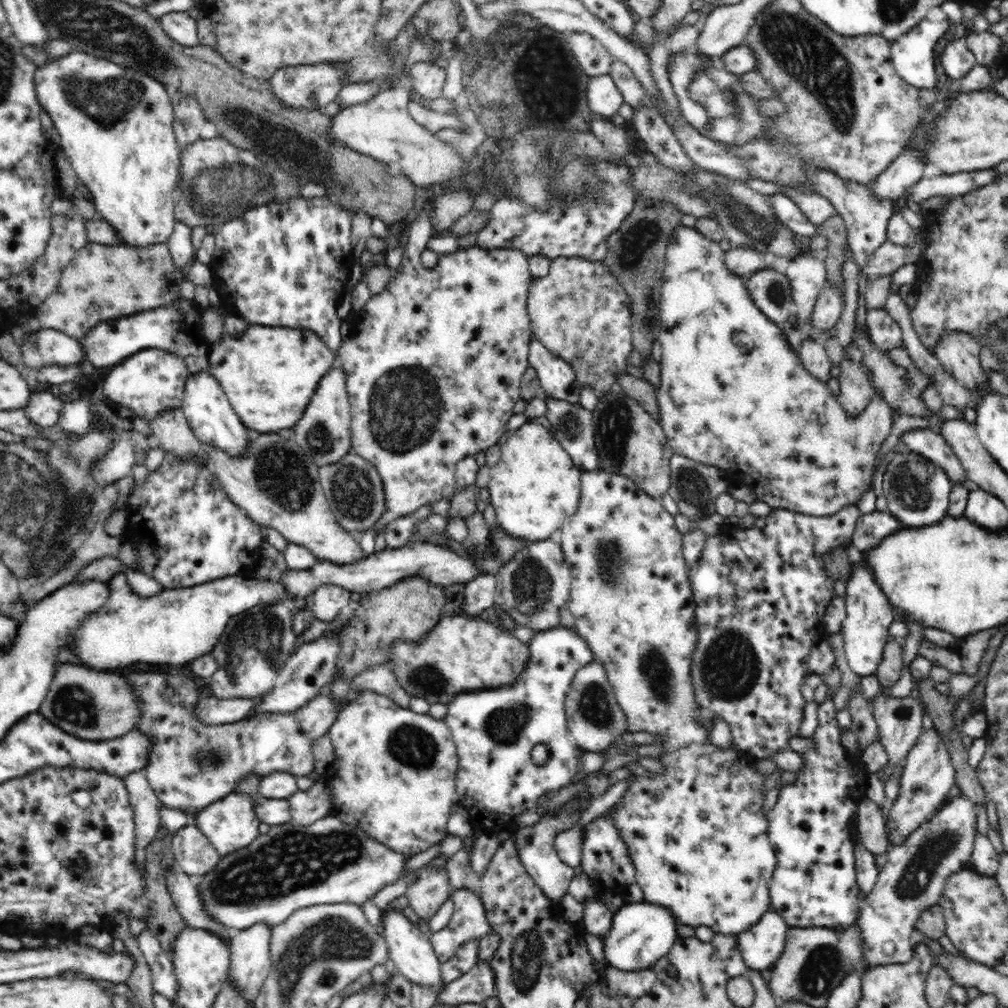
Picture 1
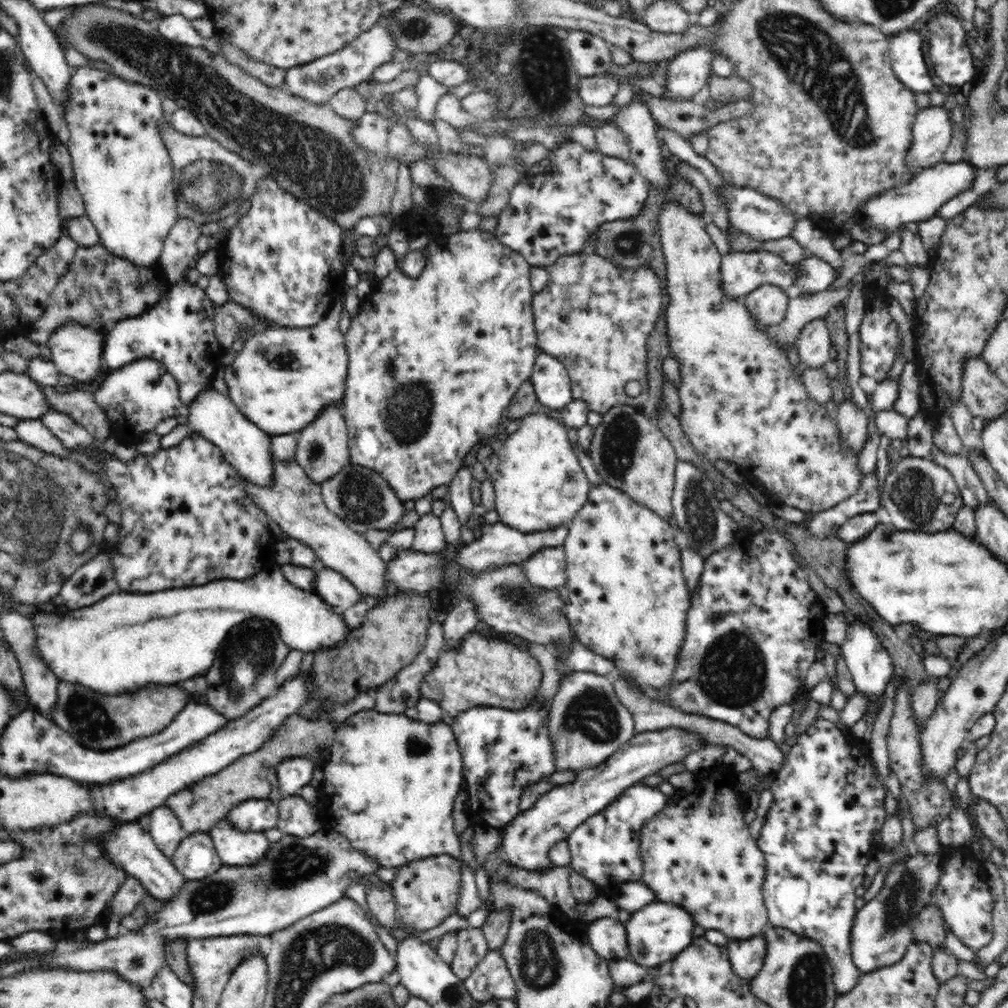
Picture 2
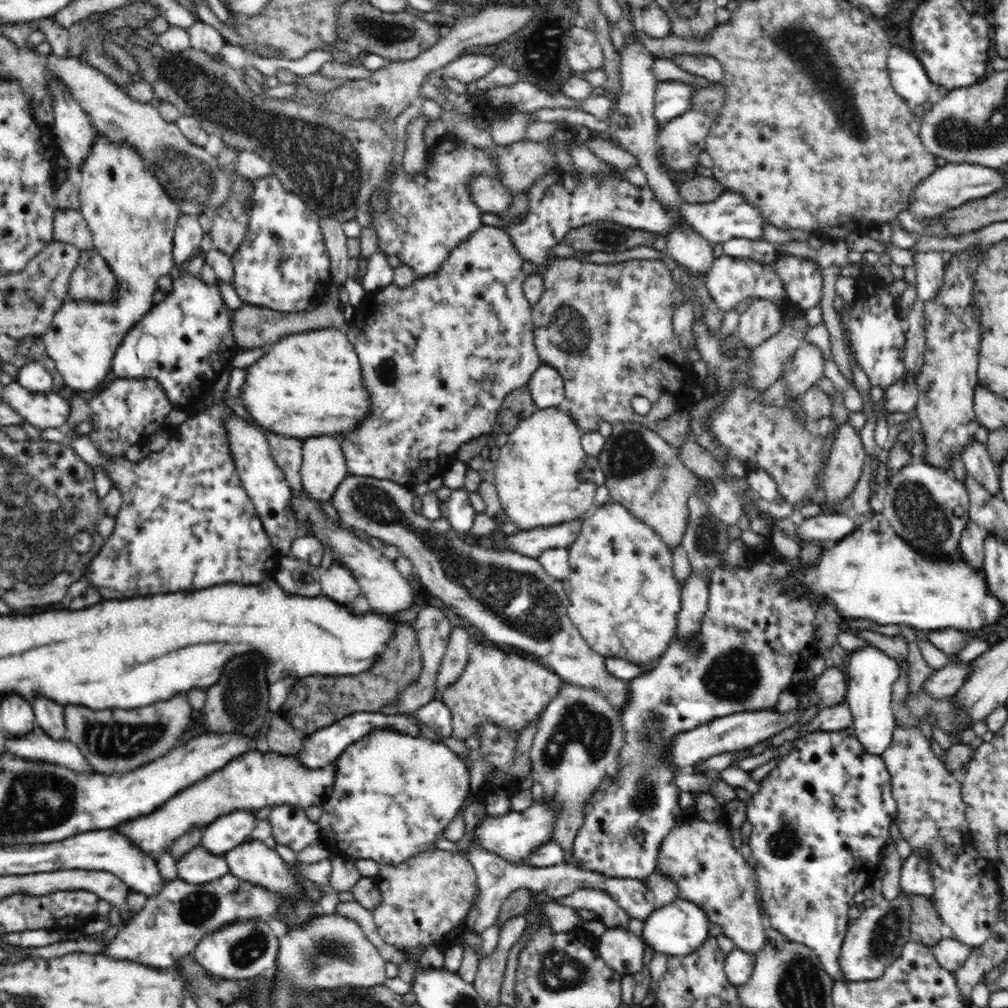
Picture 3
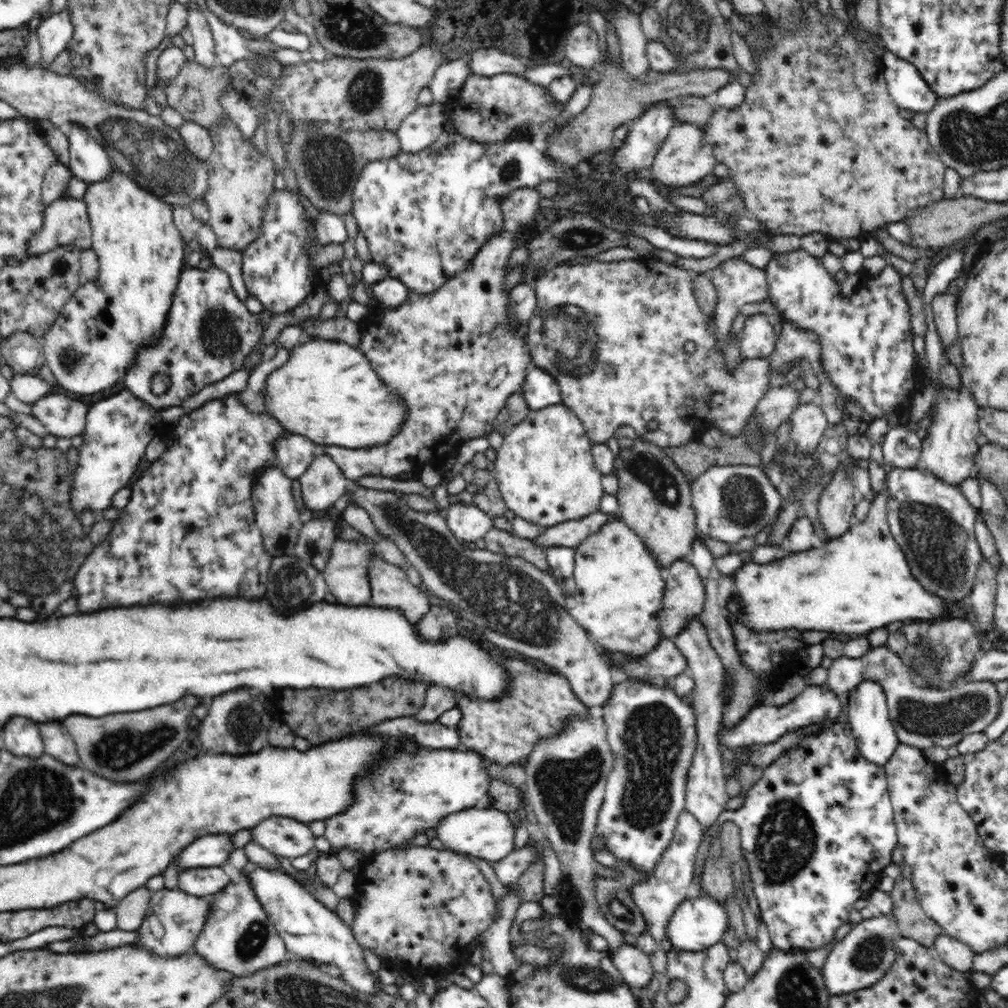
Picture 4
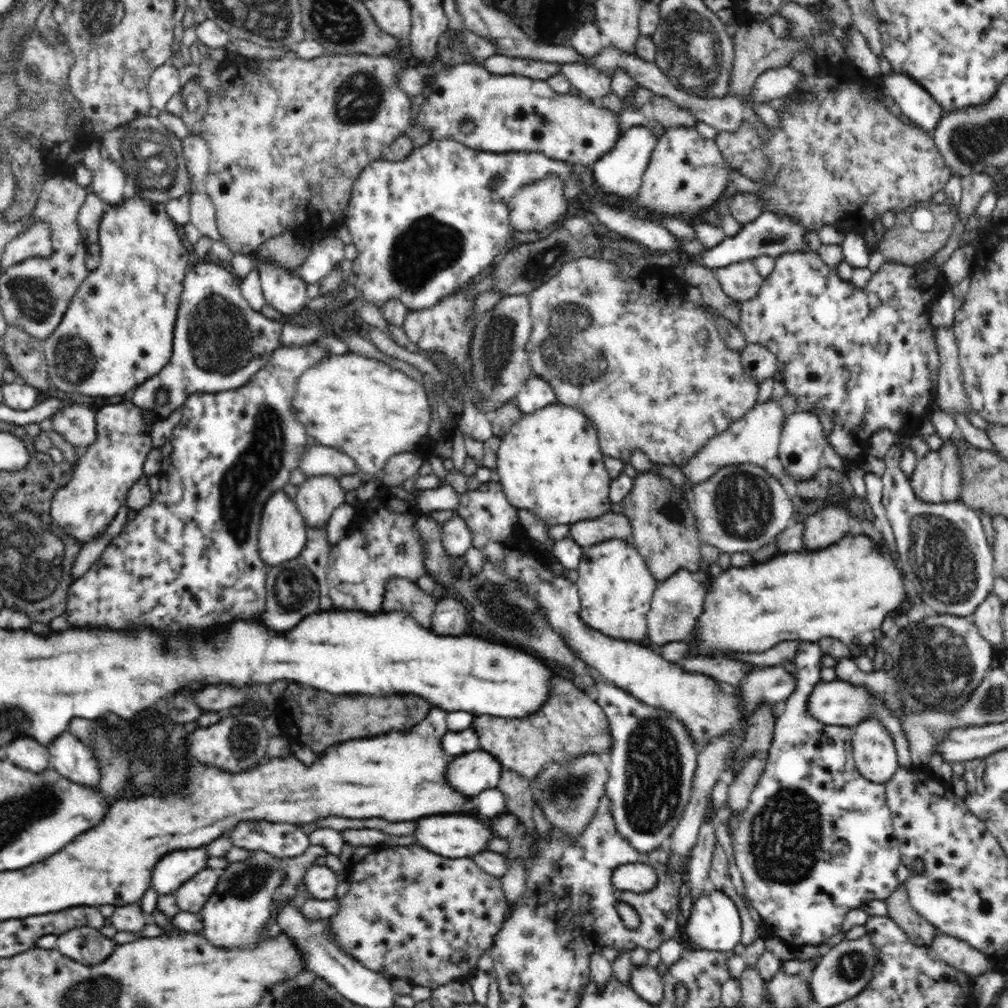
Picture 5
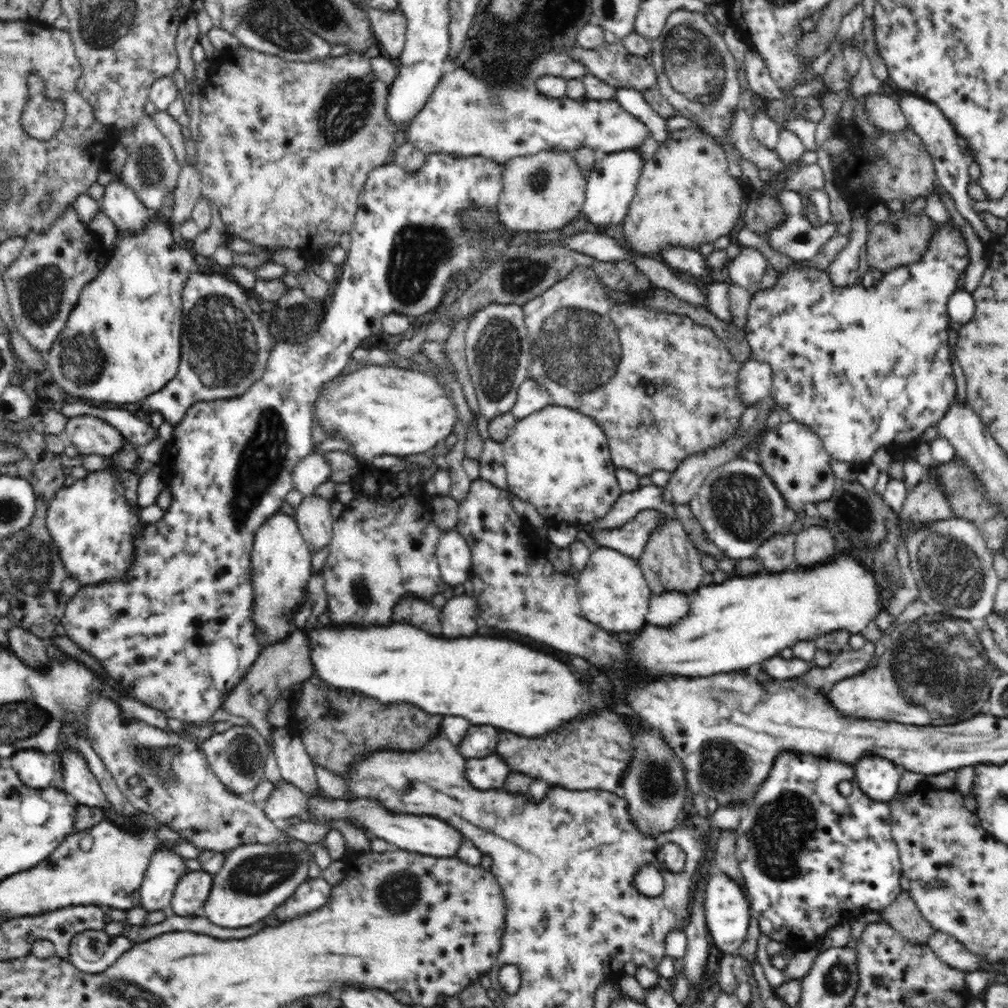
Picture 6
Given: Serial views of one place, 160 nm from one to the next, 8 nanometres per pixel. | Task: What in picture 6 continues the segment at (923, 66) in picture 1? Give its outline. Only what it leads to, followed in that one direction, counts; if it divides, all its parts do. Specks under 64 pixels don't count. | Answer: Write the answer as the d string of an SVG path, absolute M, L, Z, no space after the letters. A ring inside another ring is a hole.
M904 92L899 100L900 108L907 118L907 123L910 128L921 139L925 150L932 157L932 162L935 168L937 183L942 186L943 190L953 196L955 200L955 210L958 211L971 225L976 233L976 236L982 242L988 242L992 238L992 231L986 227L981 214L978 214L972 208L972 198L968 195L968 184L972 182L968 175L968 166L972 164L972 157L968 157L964 153L965 149L959 144L959 135L952 126L952 123L944 116L944 113L930 101L916 94Z

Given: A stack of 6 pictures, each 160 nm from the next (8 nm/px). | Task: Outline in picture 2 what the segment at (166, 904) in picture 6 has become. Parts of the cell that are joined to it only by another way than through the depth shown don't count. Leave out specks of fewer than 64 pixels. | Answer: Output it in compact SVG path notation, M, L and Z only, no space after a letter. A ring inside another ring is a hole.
M248 799L227 814L228 823L240 832L266 832L277 828L280 818L277 805L266 799Z

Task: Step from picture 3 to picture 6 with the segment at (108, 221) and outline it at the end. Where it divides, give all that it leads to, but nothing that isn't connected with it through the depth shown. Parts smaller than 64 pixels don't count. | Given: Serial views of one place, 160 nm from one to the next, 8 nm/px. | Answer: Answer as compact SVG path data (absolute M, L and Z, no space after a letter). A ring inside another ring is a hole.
M156 216L150 218L148 226L144 226L142 232L136 234L126 234L117 232L117 241L112 245L114 248L113 256L110 257L106 264L101 267L96 278L86 283L86 286L80 293L78 302L74 310L70 312L64 330L60 332L58 338L53 344L53 348L45 355L48 367L52 373L53 380L58 383L59 387L66 390L66 394L74 394L80 398L96 400L96 402L114 402L114 404L136 404L144 401L147 396L154 394L168 385L178 373L180 362L180 330L183 329L183 312L182 312L182 293L184 285L188 280L192 266L194 266L194 254L187 248L182 248L172 237L171 227L160 223Z

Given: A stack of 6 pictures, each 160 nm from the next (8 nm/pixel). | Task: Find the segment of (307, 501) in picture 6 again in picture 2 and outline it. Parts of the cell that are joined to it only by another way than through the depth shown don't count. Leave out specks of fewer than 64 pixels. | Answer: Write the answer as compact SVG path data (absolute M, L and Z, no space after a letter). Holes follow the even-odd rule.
M340 406L326 408L314 424L297 433L295 460L305 470L305 474L318 485L336 477L350 462L348 427L344 416L340 414Z

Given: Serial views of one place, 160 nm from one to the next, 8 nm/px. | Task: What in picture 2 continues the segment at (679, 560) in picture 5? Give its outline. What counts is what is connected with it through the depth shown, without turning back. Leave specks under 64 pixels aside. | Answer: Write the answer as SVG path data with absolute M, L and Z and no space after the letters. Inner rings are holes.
M619 405L601 416L602 422L594 429L589 452L602 483L624 491L664 520L672 520L671 500L678 460L672 443L648 416L634 407Z

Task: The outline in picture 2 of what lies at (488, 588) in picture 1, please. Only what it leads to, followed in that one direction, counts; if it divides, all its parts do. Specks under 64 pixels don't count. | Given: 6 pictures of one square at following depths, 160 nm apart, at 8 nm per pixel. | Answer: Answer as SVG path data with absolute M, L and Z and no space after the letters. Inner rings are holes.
M466 597L460 600L459 605L453 608L446 620L443 622L443 631L445 632L445 646L447 648L458 648L460 642L479 627L474 603Z

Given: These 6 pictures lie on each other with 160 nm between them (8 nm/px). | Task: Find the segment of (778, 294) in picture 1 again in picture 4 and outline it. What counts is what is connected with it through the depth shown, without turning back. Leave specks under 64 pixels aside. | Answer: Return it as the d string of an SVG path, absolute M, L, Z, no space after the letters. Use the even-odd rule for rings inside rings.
M757 313L745 320L742 337L738 339L744 360L764 359L775 352L777 339L768 319L768 316Z

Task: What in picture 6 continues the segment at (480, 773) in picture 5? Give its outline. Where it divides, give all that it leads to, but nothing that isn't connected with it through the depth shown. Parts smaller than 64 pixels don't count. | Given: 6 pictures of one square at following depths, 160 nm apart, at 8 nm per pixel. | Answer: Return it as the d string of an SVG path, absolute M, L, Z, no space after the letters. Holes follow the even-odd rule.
M498 754L466 759L464 766L466 779L472 786L486 792L504 789L506 777L512 771Z

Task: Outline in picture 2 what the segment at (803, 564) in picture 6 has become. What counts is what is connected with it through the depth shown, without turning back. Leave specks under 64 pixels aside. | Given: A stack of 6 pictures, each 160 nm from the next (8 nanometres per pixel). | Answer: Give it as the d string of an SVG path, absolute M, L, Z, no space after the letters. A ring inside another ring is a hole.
M844 398L838 406L836 423L838 423L843 444L855 454L859 454L866 444L868 418L867 410L858 408L852 398Z

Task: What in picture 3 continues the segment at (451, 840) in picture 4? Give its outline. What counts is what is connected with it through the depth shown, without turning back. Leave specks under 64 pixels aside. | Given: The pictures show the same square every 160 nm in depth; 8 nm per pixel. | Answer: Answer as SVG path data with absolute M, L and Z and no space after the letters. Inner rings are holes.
M541 797L539 801L533 802L524 811L512 810L500 818L493 818L487 814L484 820L476 826L474 839L484 850L490 851L510 863L524 863L525 860L528 860L528 856L534 854L534 850L538 850L540 846L552 840L554 822L558 818L555 816L556 813L555 808L551 808L551 804Z

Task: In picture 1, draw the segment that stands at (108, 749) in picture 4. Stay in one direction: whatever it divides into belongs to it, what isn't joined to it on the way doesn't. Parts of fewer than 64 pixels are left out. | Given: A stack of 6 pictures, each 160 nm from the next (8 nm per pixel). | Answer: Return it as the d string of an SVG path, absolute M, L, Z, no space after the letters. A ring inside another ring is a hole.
M62 663L55 668L55 676L42 701L39 712L64 732L82 740L114 740L114 738L120 738L127 732L136 729L136 722L140 720L138 704L140 701L138 701L134 689L126 683L126 679L120 678L118 674L90 670L82 665Z

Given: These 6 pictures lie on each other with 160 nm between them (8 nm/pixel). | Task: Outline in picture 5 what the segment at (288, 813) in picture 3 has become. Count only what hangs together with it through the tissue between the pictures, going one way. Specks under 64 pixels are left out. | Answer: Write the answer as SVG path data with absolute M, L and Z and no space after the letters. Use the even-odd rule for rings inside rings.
M240 822L225 837L230 839L233 847L262 850L275 858L294 858L303 855L311 846L309 836L292 823Z

